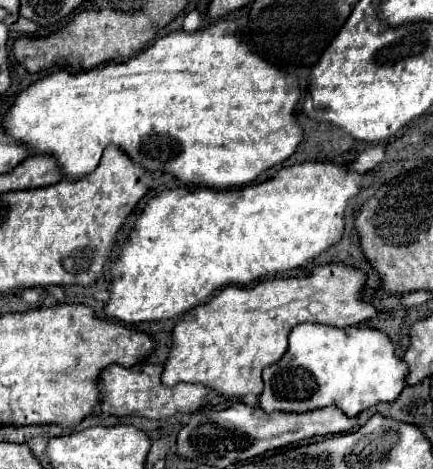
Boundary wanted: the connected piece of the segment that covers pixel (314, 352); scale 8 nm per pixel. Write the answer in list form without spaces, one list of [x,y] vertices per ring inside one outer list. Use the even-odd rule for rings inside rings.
[[[298,324],[290,332],[290,348],[284,358],[264,370],[264,392],[260,394],[260,408],[266,412],[310,412],[324,406],[338,406],[342,412],[356,416],[380,402],[394,402],[406,388],[408,364],[396,356],[396,346],[388,334],[368,326],[332,328],[324,324]]]

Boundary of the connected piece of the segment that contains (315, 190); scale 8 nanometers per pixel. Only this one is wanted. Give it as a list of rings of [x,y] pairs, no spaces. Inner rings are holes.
[[[302,162],[280,168],[270,180],[260,184],[246,184],[228,190],[164,190],[148,200],[136,222],[136,230],[130,234],[130,240],[124,244],[120,258],[110,270],[114,278],[110,300],[106,304],[106,316],[126,324],[170,320],[206,302],[222,286],[252,286],[258,280],[298,270],[342,238],[348,200],[372,184],[376,184],[374,176],[368,172],[352,172],[346,164]]]

